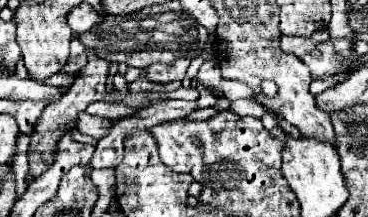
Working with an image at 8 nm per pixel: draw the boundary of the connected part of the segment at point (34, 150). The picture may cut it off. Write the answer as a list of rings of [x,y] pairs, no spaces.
[[[89,52],[89,64],[81,70],[81,78],[61,96],[61,100],[51,102],[43,114],[37,118],[33,134],[31,134],[31,142],[29,142],[29,150],[27,150],[27,160],[29,160],[29,172],[27,172],[27,184],[29,180],[37,180],[47,168],[49,162],[53,160],[53,152],[55,152],[55,144],[59,140],[59,136],[65,134],[67,124],[75,124],[77,116],[91,104],[97,100],[103,100],[103,94],[107,90],[107,78],[109,78],[109,62],[97,58],[93,52]]]

